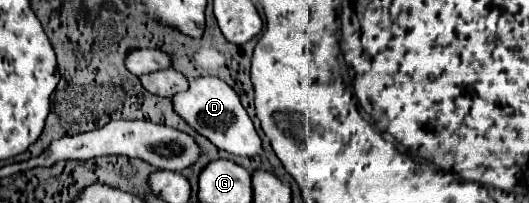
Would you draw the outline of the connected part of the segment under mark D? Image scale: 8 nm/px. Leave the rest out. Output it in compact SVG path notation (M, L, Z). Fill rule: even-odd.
M218 77L190 79L188 91L172 97L172 107L198 135L210 139L218 149L244 157L262 155L262 141L254 129L252 119L242 107L236 91L230 85L226 85L222 79Z

